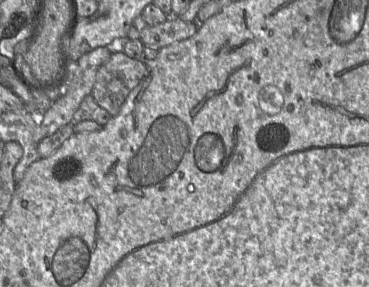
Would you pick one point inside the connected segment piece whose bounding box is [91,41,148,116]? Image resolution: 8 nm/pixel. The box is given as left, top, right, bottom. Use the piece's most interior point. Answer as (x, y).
(120, 74)

